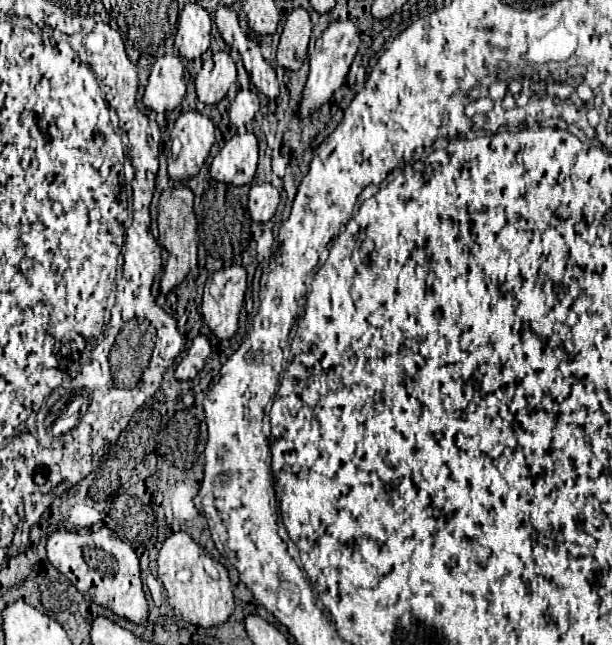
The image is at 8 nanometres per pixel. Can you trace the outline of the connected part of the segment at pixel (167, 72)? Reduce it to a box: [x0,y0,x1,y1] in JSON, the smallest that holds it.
[142,54,186,112]

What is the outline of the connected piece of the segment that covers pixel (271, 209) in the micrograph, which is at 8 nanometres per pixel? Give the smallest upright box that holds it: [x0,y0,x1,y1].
[248,182,280,222]

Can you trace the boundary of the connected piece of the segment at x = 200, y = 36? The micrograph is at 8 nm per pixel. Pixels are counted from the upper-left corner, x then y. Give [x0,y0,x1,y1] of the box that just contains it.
[176,2,212,60]

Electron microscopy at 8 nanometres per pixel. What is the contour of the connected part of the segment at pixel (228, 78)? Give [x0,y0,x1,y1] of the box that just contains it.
[196,52,236,104]

